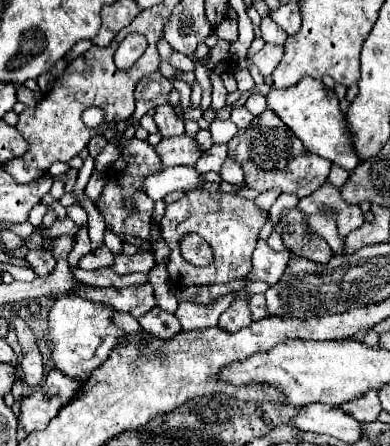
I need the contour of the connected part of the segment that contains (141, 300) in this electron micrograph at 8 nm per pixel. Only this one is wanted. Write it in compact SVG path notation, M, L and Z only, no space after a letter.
M77 282L75 293L93 302L103 302L111 304L113 308L121 312L129 312L135 318L141 318L155 306L155 296L153 288L149 282L139 284L139 286L127 286L127 288L95 288L81 282Z

